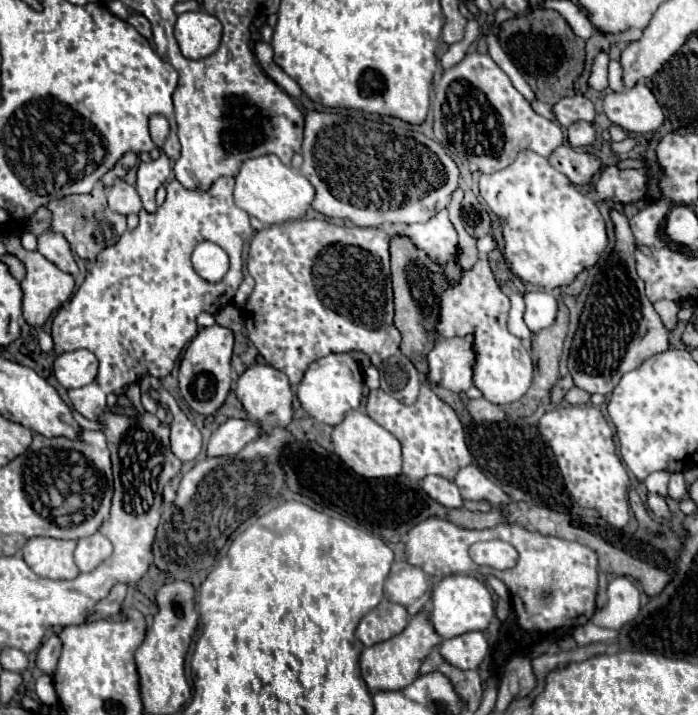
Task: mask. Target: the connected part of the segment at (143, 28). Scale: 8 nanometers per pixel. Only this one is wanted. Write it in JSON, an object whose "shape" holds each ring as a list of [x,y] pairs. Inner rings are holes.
{"shape":[[[130,14],[128,16],[128,22],[144,36],[144,38],[148,38],[148,40],[152,40],[152,30],[150,30],[150,22],[142,16],[142,14]]]}

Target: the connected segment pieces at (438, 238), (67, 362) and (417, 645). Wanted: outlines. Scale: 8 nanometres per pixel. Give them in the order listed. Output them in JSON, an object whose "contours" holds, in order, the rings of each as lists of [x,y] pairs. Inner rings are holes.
{"contours":[[[[442,210],[424,224],[412,224],[398,232],[412,240],[432,262],[444,266],[458,254],[458,234],[448,218],[448,210]]],[[[90,350],[66,352],[56,358],[54,374],[64,388],[80,388],[96,378],[98,360]]],[[[420,610],[416,616],[410,618],[408,626],[400,634],[392,636],[390,640],[384,640],[380,644],[374,644],[370,648],[364,648],[364,652],[360,654],[360,670],[362,670],[362,678],[368,684],[370,692],[402,690],[408,684],[412,684],[418,676],[420,664],[440,642],[442,642],[442,638],[438,636],[432,622],[428,620],[426,610]]]]}

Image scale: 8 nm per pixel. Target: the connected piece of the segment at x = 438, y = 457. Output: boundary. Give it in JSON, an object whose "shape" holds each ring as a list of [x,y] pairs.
{"shape":[[[428,382],[422,384],[422,396],[412,406],[390,398],[384,390],[370,390],[366,398],[366,410],[374,422],[394,434],[402,444],[402,474],[408,476],[408,480],[418,484],[424,480],[424,476],[436,474],[454,482],[458,470],[472,464],[472,454],[466,446],[466,434],[456,412],[430,390]]]}

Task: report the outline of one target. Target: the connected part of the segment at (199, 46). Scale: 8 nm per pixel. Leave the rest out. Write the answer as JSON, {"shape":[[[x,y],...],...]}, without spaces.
{"shape":[[[184,12],[178,16],[174,36],[182,54],[190,60],[200,60],[216,52],[222,38],[222,24],[208,12]]]}

